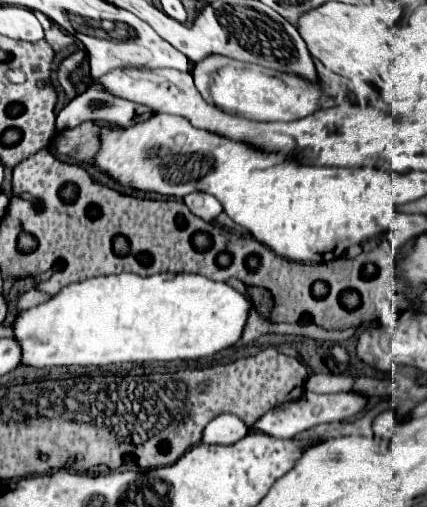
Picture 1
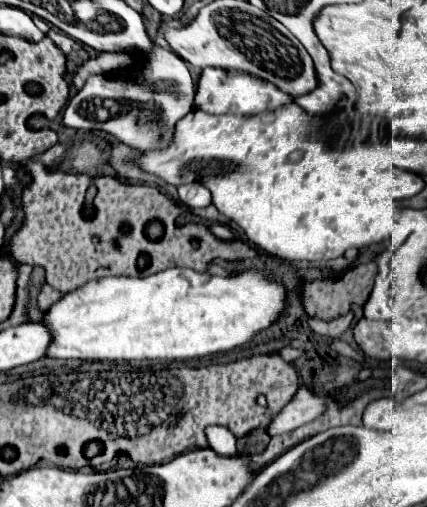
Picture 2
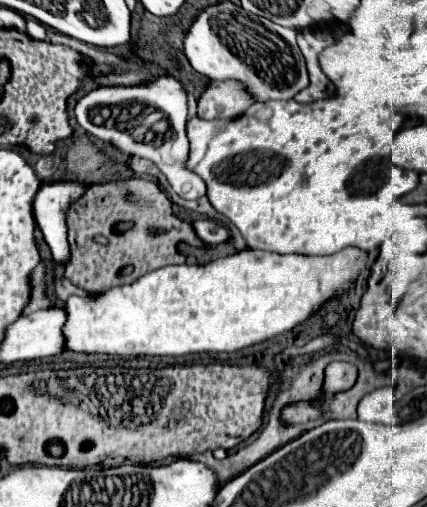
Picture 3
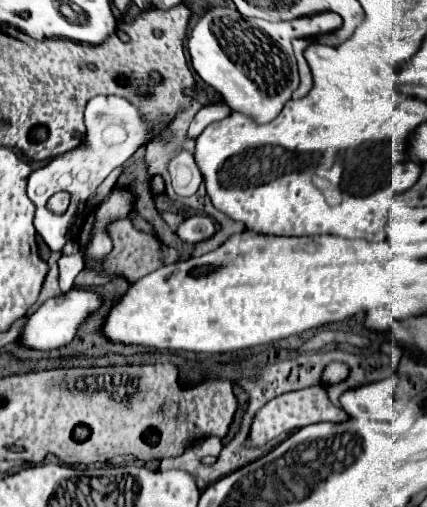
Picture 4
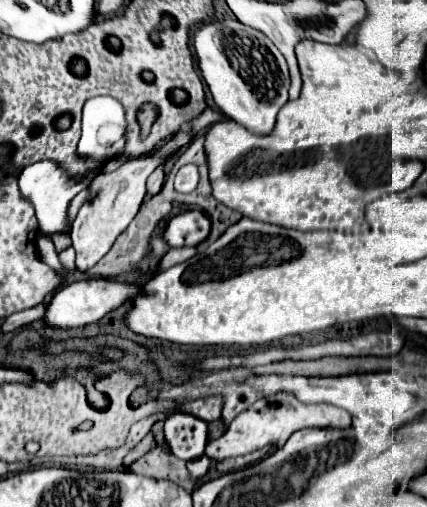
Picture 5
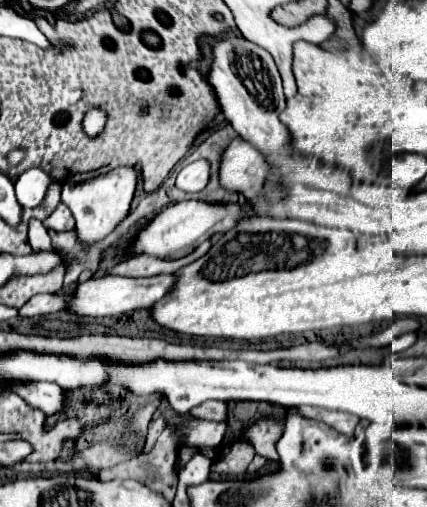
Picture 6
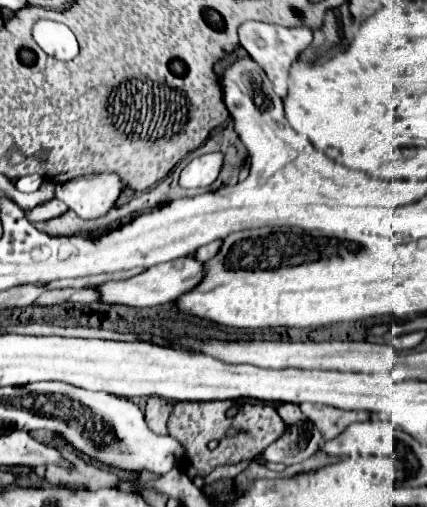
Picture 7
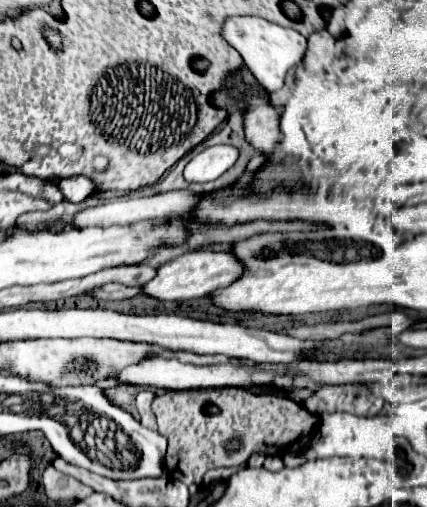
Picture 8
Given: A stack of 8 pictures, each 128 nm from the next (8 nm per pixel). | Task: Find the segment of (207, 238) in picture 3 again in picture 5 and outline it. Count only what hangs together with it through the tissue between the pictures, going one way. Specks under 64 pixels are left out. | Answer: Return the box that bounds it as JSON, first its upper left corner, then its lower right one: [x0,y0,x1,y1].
[164,210,210,246]

